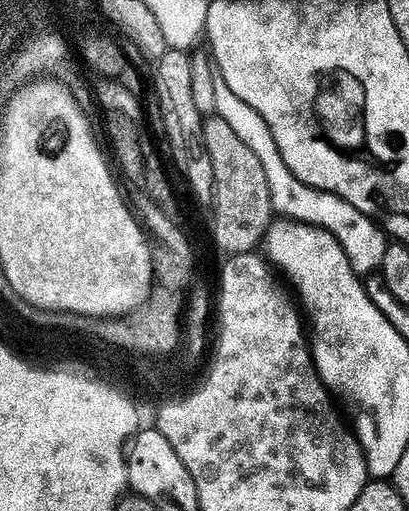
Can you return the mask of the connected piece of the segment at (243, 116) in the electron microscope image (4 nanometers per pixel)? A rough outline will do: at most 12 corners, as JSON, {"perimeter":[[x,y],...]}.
{"perimeter":[[213,58],[215,113],[263,163],[275,213],[332,233],[355,273],[389,244],[371,217],[300,182]]}

